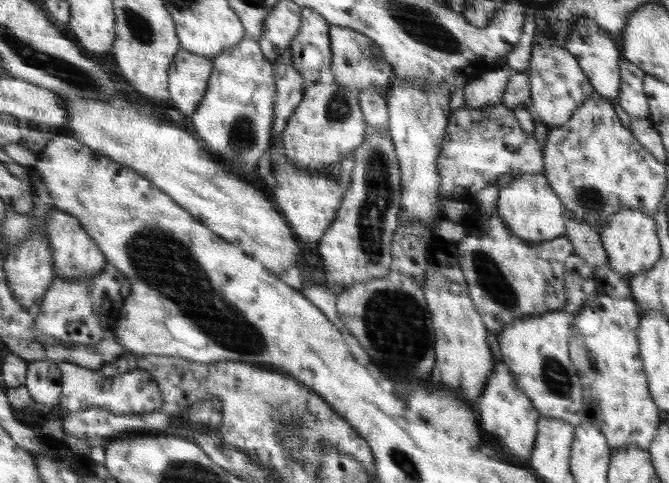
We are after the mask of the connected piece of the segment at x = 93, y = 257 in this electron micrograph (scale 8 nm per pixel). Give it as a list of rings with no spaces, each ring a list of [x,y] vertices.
[[[56,210],[52,212],[52,216],[48,216],[46,231],[50,233],[48,237],[50,237],[50,243],[52,243],[58,277],[80,279],[84,275],[92,277],[92,275],[98,275],[102,271],[106,271],[106,267],[108,267],[106,254],[78,217],[62,210]]]

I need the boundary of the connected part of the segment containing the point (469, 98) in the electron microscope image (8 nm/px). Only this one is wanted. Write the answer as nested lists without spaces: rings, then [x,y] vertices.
[[[506,56],[496,62],[494,69],[485,72],[464,86],[464,103],[468,107],[492,107],[503,103],[502,95],[508,84],[508,79],[515,70],[508,65]]]

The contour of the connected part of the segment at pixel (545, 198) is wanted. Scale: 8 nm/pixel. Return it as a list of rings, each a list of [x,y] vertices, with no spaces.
[[[543,173],[516,176],[506,188],[500,189],[497,211],[516,236],[532,244],[559,238],[568,221],[566,205]]]

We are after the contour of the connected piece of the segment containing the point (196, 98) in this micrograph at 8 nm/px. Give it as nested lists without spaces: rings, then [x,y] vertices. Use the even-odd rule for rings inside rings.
[[[184,49],[176,56],[176,68],[172,68],[173,107],[182,114],[192,116],[210,86],[214,61]]]

